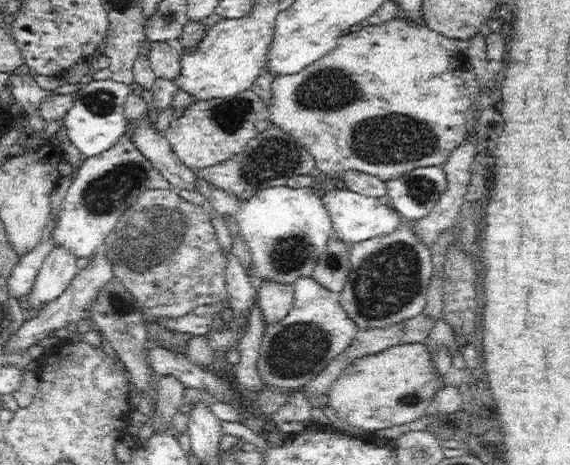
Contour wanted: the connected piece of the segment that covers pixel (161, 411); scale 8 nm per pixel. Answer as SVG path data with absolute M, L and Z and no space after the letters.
M167 376L156 380L156 395L154 413L149 418L152 423L153 432L168 432L168 426L171 425L171 419L179 411L179 406L183 402L185 387L177 378Z

